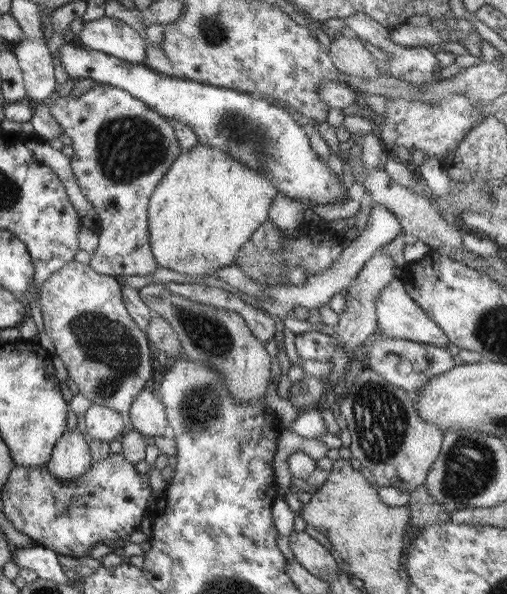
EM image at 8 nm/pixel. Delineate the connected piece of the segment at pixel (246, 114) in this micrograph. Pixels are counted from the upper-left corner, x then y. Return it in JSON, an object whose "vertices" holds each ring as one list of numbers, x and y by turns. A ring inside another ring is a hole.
{"vertices":[[71,41,59,49,58,58,69,78,91,78,95,82,122,88,154,108,167,121,191,128,197,135,198,144,218,148,251,170,260,172,285,197,296,201,306,198,319,207,348,197,342,180,331,172,311,146,307,128,298,124,283,107,273,105,267,99,253,98,249,93,235,89,164,75,142,64,77,48]]}

